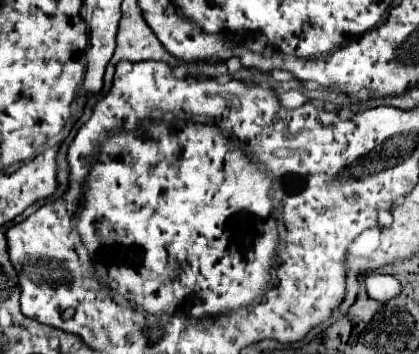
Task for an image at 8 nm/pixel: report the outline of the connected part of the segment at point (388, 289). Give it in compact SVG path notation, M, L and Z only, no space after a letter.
M367 274L365 278L365 286L367 286L367 294L369 298L387 302L391 298L397 298L401 294L401 282L389 274Z

